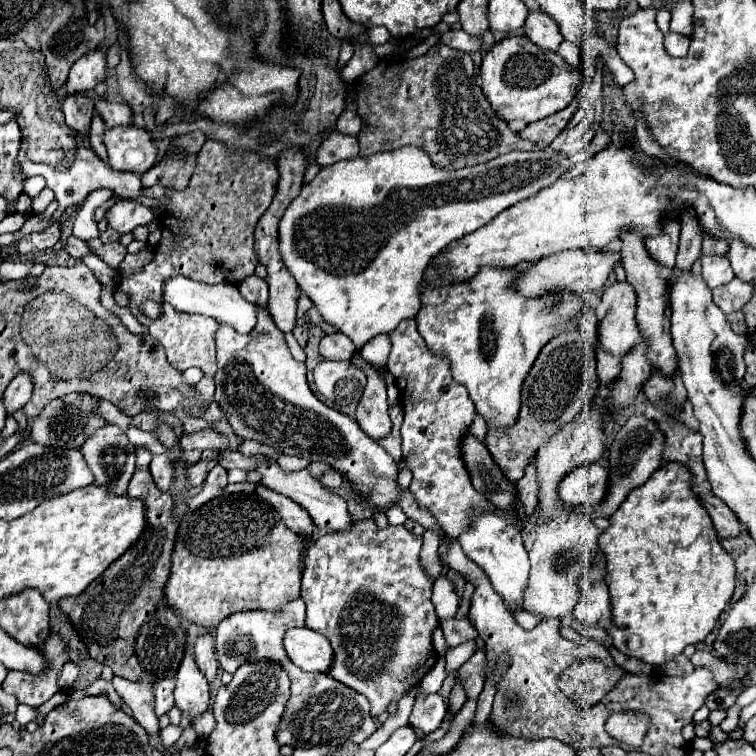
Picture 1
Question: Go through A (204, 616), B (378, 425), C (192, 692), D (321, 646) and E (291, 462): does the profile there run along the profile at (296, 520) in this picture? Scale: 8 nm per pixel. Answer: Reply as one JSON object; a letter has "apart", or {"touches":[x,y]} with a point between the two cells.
{"A":{"touches":[280,516]},"B":"apart","C":"apart","D":"apart","E":"apart"}

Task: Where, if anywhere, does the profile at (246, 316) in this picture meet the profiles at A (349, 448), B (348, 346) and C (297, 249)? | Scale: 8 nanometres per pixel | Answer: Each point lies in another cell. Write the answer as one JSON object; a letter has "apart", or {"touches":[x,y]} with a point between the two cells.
{"A":{"touches":[240,331]},"B":"apart","C":"apart"}

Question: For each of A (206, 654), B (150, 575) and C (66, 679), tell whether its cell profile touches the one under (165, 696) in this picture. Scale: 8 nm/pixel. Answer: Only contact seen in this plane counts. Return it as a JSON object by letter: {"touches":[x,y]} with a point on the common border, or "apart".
{"A":"apart","B":{"touches":[163,678]},"C":"apart"}

